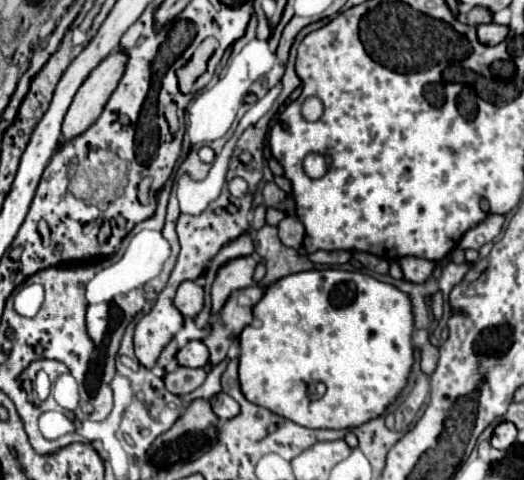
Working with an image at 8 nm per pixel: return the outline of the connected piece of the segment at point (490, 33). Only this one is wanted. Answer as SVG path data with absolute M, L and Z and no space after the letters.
M485 23L477 27L477 35L479 41L485 45L497 45L507 37L507 27L505 25L497 25L497 23Z

